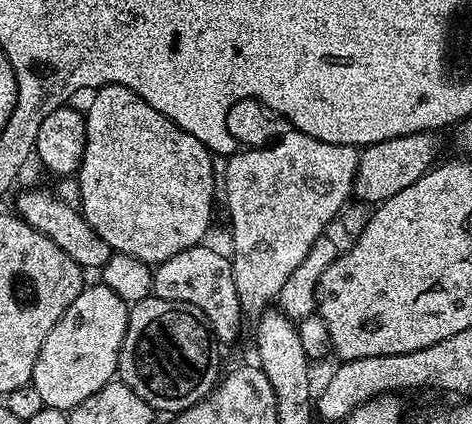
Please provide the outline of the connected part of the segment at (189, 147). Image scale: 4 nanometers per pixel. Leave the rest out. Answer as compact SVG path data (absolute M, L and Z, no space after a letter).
M101 86L98 90L90 95L91 103L85 109L87 120L87 131L85 132L85 152L79 165L77 181L79 181L79 202L83 212L83 218L97 232L99 236L112 248L117 254L128 254L137 256L137 260L148 264L158 264L169 260L169 256L177 256L177 252L185 252L189 248L200 245L207 234L207 229L211 226L211 209L215 206L215 194L217 198L217 172L213 168L211 159L213 157L210 150L204 148L201 140L197 136L189 136L173 120L161 116L157 108L145 104L137 92L133 92L124 86Z

